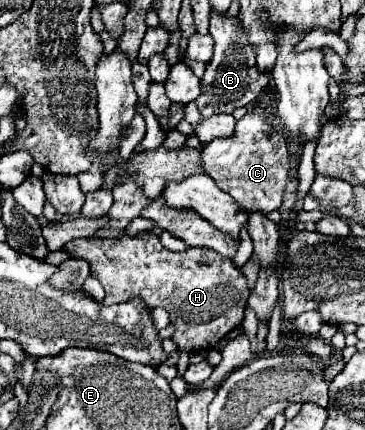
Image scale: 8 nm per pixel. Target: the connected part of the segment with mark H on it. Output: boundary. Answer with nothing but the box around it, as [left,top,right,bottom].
[66,233,248,353]

